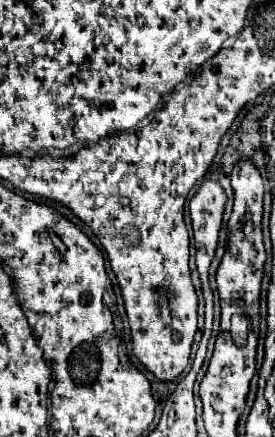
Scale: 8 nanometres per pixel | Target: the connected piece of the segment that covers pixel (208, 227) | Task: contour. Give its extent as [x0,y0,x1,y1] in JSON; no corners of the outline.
[190,179,226,335]

